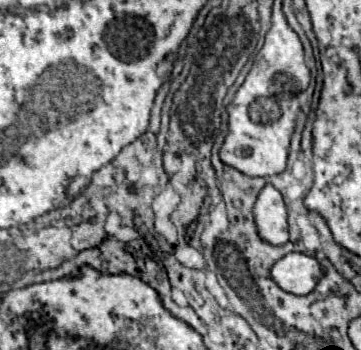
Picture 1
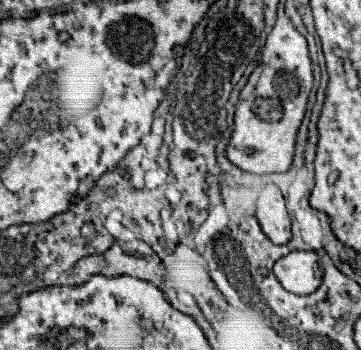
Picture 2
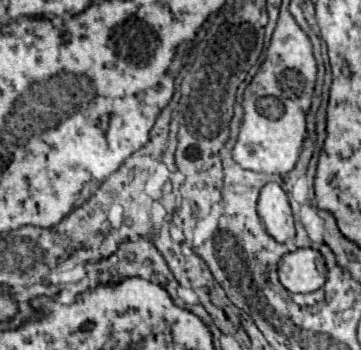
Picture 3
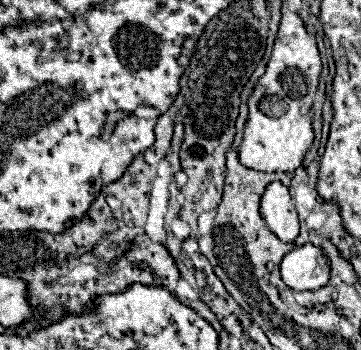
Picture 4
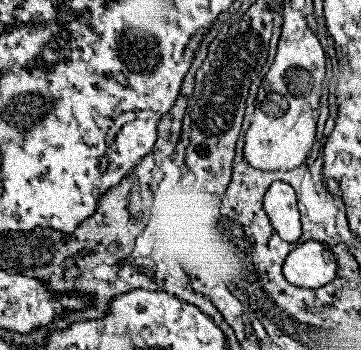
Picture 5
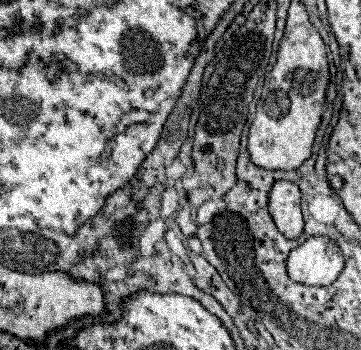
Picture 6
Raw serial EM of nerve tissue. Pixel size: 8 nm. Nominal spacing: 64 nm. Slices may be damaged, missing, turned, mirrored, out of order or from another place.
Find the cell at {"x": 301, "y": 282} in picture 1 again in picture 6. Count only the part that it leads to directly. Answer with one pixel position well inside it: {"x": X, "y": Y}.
{"x": 318, "y": 262}

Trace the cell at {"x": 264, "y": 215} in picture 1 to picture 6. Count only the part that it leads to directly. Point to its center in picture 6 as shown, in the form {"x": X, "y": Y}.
{"x": 285, "y": 200}

